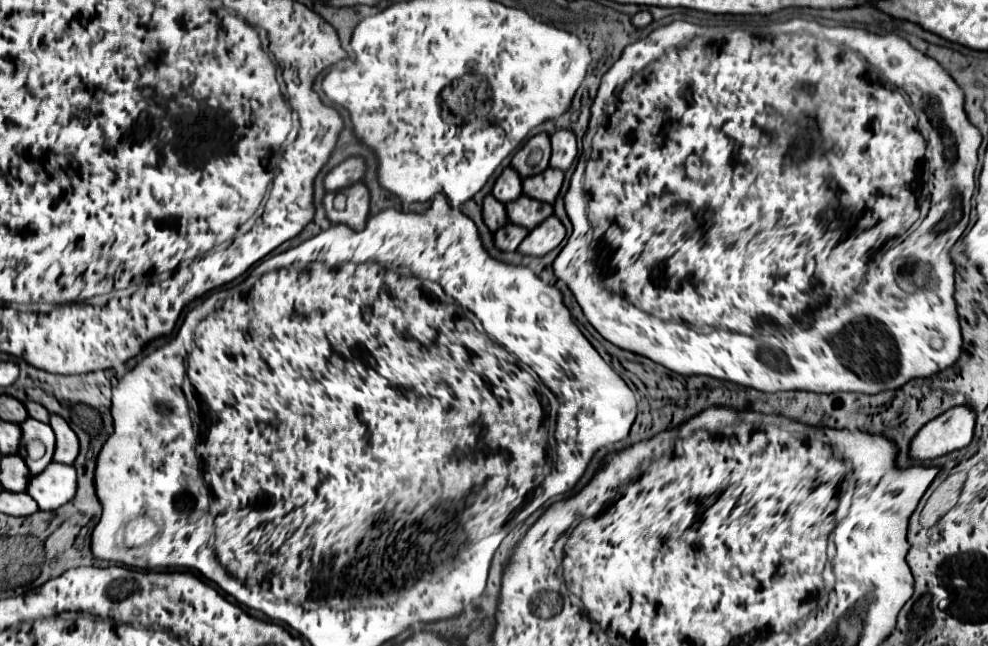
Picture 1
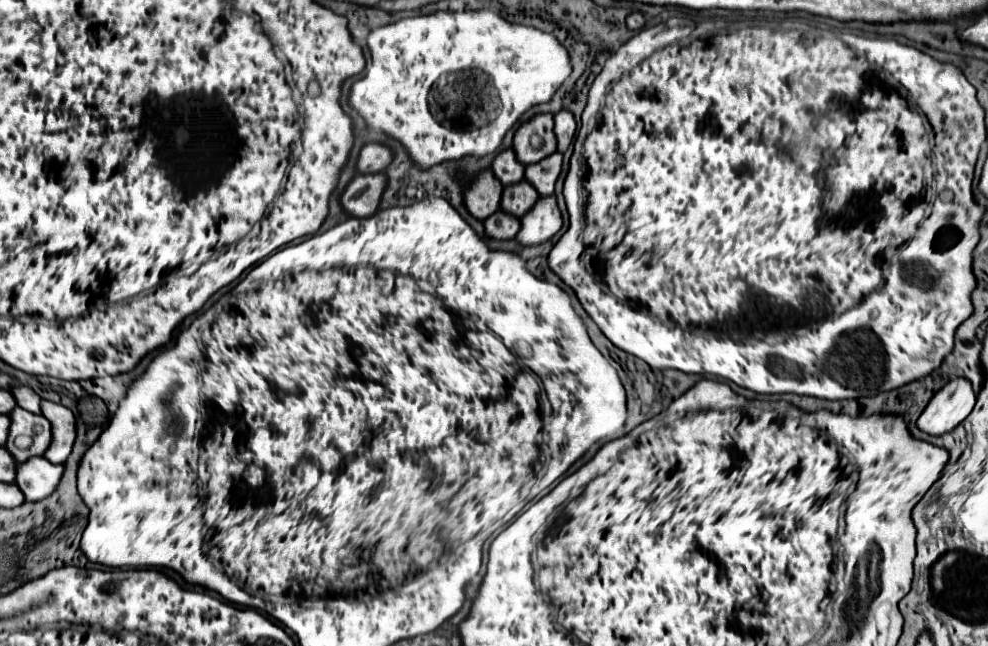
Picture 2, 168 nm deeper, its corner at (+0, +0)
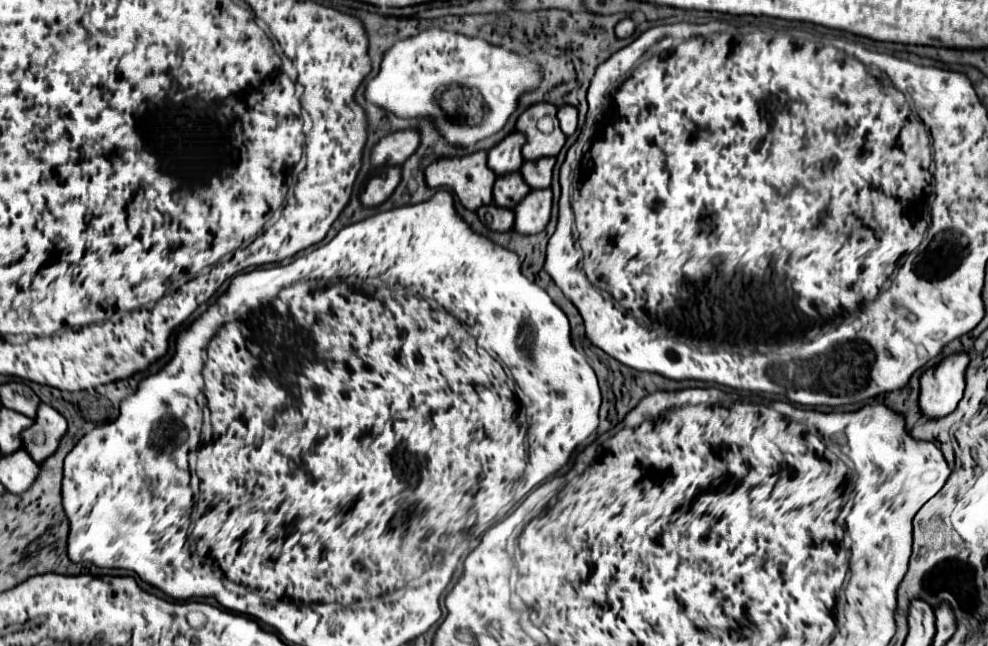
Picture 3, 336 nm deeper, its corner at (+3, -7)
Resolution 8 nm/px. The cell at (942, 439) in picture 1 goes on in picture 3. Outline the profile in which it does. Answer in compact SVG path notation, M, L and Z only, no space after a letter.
M952 354L938 366L926 370L920 378L920 408L928 420L938 420L952 414L964 396L964 370L968 354Z

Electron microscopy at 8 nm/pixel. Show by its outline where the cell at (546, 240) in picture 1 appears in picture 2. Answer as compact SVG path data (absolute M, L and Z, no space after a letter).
M555 195L539 197L537 205L529 209L525 217L521 217L521 229L515 239L521 245L539 245L549 237L553 237L561 227L563 227L563 219Z

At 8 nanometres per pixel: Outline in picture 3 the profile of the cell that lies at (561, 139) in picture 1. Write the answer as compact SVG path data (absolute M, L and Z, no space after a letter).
M562 106L558 110L558 120L560 120L560 128L566 136L572 136L578 128L578 110L574 106Z

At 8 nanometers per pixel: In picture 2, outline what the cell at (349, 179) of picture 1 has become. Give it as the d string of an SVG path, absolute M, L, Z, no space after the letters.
M367 143L361 149L359 161L357 161L357 169L361 173L381 173L385 171L385 167L393 161L393 153L387 145L381 143Z

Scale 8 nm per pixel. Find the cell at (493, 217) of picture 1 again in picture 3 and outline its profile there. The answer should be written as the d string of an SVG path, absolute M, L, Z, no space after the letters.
M474 152L474 154L462 156L462 158L440 158L426 168L426 184L430 188L440 188L440 184L442 184L444 188L448 188L456 194L456 198L460 200L460 204L466 210L472 210L472 212L494 202L494 198L492 198L494 180L496 180L496 176L486 164L486 152Z

